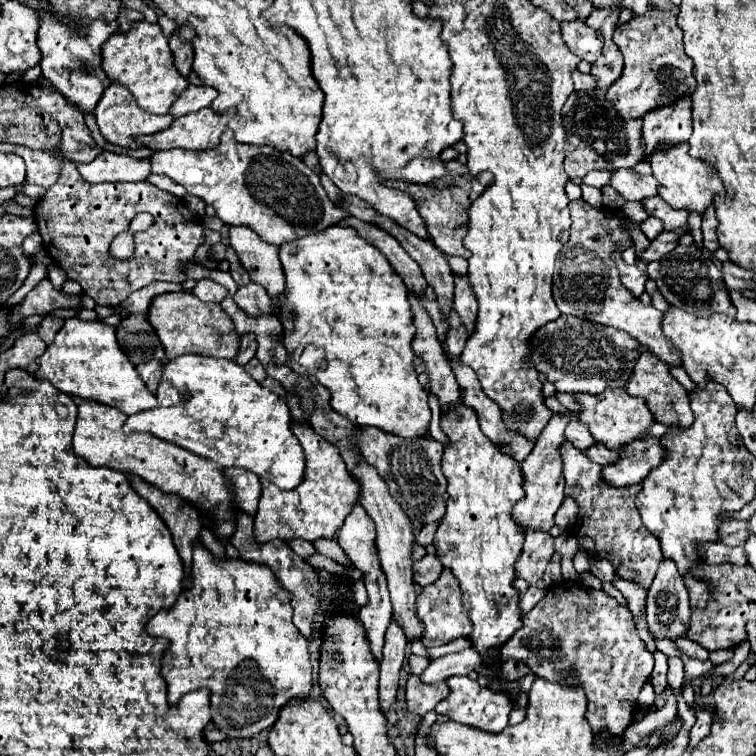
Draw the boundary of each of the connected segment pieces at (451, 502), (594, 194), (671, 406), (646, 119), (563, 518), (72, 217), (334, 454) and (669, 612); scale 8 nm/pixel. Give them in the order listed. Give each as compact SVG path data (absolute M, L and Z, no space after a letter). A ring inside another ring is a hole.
M463 402L457 404L457 410L449 412L447 416L441 416L441 428L449 438L449 444L445 446L445 454L443 454L443 474L447 478L449 500L447 500L447 514L443 516L439 530L435 532L433 544L437 546L439 562L453 572L453 576L461 586L463 606L467 608L473 624L473 632L469 634L471 646L481 654L485 666L501 664L501 658L491 656L489 650L501 648L513 636L513 632L517 632L523 626L521 608L517 606L519 592L515 590L513 580L517 578L515 562L521 556L525 534L523 528L517 528L517 524L513 524L513 516L511 516L513 504L517 504L517 500L523 496L519 464L513 456L503 454L501 448L495 446L481 432L475 412L467 408Z
M581 184L581 190L583 190L583 198L595 206L595 208L601 208L601 190L593 188L593 186L587 186L587 184Z
M643 352L635 364L635 372L627 382L627 394L631 396L641 396L649 410L653 412L655 420L665 424L665 426L683 426L689 428L689 424L693 424L693 412L689 408L689 394L685 392L685 388L671 376L669 366L663 364L661 360L657 360L657 356L653 356L651 352Z
M685 96L677 104L665 108L653 108L649 116L643 116L643 140L647 156L659 142L679 144L691 136L691 98Z
M565 498L565 502L561 504L557 516L555 516L555 524L563 530L567 530L573 522L575 522L575 516L577 516L577 502L573 498Z
M65 162L65 166L63 166L61 172L59 172L59 180L57 180L57 182L47 190L47 194L35 204L33 212L35 212L35 224L37 224L37 228L39 228L41 236L43 236L43 248L45 248L45 252L67 272L67 278L77 280L77 282L81 284L81 288L85 290L85 294L91 296L97 306L117 306L117 304L125 302L131 292L135 292L135 290L139 290L139 288L143 288L143 286L147 286L147 284L151 284L151 282L155 282L155 280L179 282L179 284L183 284L183 282L185 282L185 274L183 274L183 268L181 268L181 266L183 266L183 264L197 262L197 260L195 260L195 250L203 244L203 236L205 236L205 234L203 234L205 230L203 230L201 218L199 218L197 214L193 214L193 212L185 206L185 200L181 200L181 198L177 198L177 196L173 196L173 194L169 194L169 192L165 192L165 190L159 190L157 186L153 186L153 184L149 184L149 182L117 182L117 184L113 184L113 182L103 182L103 184L89 184L87 180L81 180L81 174L77 174L77 166L75 166L73 162ZM139 212L149 212L149 214L155 218L155 224L153 224L149 230L145 230L145 232L133 234L133 238L135 238L135 252L133 252L133 256L131 256L129 260L117 260L117 258L113 258L113 256L109 254L109 246L111 246L113 238L115 238L119 232L129 230L131 220L133 220L135 214L139 214Z
M293 424L293 432L299 438L301 448L305 452L305 462L307 462L305 478L299 484L299 488L295 488L295 490L281 490L271 482L263 482L261 484L263 486L263 494L261 494L259 510L255 514L255 528L257 530L253 532L253 534L257 534L255 538L261 544L269 542L269 540L275 540L275 538L281 538L281 540L301 538L301 540L307 540L307 542L315 542L319 538L335 538L337 532L341 530L341 524L345 522L345 516L349 516L349 512L353 510L353 506L359 500L359 486L347 474L345 462L339 456L339 448L335 444L327 442L323 436L317 436L317 432L313 432L309 426L307 428L305 428L305 424L297 424L297 426L299 426L299 430L295 430L295 424Z
M663 560L657 576L649 588L649 596L647 596L647 624L649 624L649 632L655 638L667 638L667 640L677 640L677 638L685 638L687 626L689 626L689 618L691 618L691 608L689 608L689 594L687 588L683 584L681 574L677 572L677 566L671 560Z

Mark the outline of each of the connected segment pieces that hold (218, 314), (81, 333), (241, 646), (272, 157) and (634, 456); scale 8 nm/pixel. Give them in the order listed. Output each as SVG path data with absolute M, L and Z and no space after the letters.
M191 292L157 296L151 302L147 316L159 340L163 342L165 354L169 360L183 356L183 354L201 354L201 356L233 360L239 352L239 336L229 316L225 316L223 308L219 304L205 304L197 300L197 296L193 296Z
M77 318L65 320L65 326L57 332L55 342L47 346L41 358L37 358L37 364L39 368L35 378L49 380L57 390L69 396L119 408L127 416L157 406L155 394L147 390L135 366L121 352L115 340L115 328L105 322L83 322Z
M201 542L193 550L191 588L183 590L173 608L159 612L147 624L149 636L169 640L169 650L163 656L163 678L169 686L169 704L177 704L181 696L197 688L209 688L211 696L211 722L227 736L227 740L253 738L255 734L271 728L281 708L293 700L303 700L311 692L311 662L307 640L297 632L291 622L289 592L283 590L273 572L265 566L245 560L219 560Z
M229 128L221 136L217 148L203 152L185 152L179 148L155 152L151 156L153 172L169 176L185 186L189 194L203 198L227 226L249 226L273 246L321 232L349 216L349 212L337 208L327 198L319 176L307 168L301 158L269 146L239 144L231 138L233 132L229 132Z
M647 436L645 440L627 444L627 448L621 450L619 460L603 468L603 478L611 486L639 484L663 458L665 448L661 448L661 438Z

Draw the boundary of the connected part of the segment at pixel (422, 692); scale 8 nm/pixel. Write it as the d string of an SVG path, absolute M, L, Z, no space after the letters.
M411 676L407 682L407 706L417 716L431 712L445 696L449 696L447 682L423 684L419 676Z

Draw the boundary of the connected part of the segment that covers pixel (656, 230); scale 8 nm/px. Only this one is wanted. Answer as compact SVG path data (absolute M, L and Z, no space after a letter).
M647 218L643 224L641 224L641 228L645 230L645 236L649 238L649 240L655 240L661 232L663 232L663 224L661 224L661 220L657 220L657 218Z

